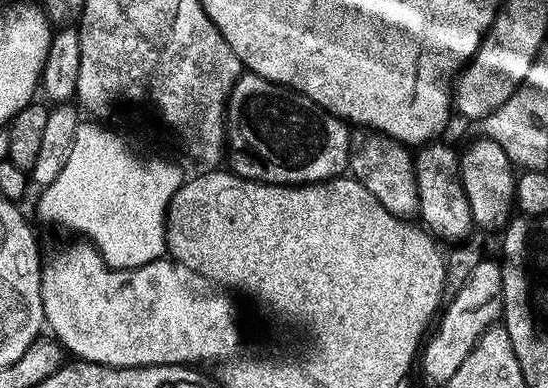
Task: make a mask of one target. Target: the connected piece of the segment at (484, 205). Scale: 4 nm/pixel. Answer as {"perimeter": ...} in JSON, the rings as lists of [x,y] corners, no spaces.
{"perimeter":[[[488,139],[473,141],[459,153],[461,162],[461,182],[467,195],[467,203],[471,203],[471,215],[474,226],[480,229],[504,230],[515,213],[513,192],[515,191],[515,167],[507,159],[507,151],[499,147],[499,143]]]}

